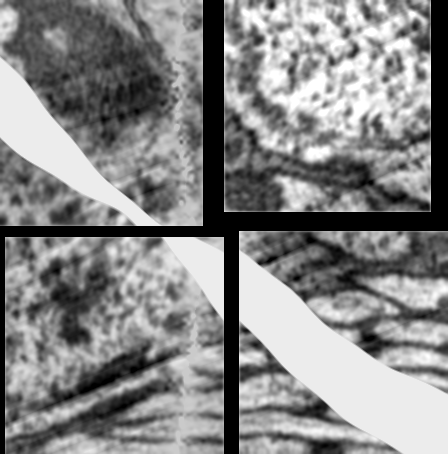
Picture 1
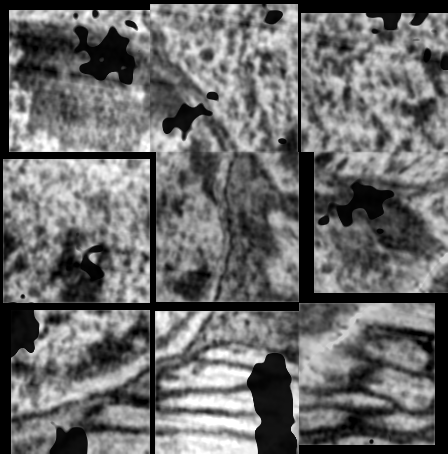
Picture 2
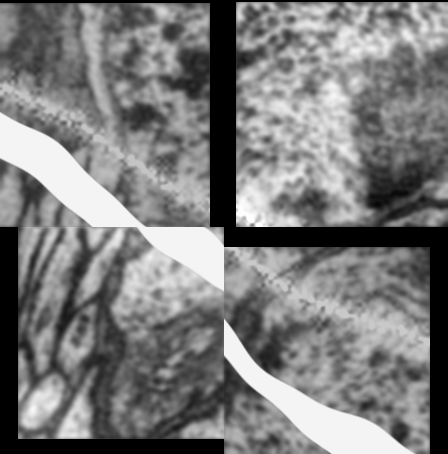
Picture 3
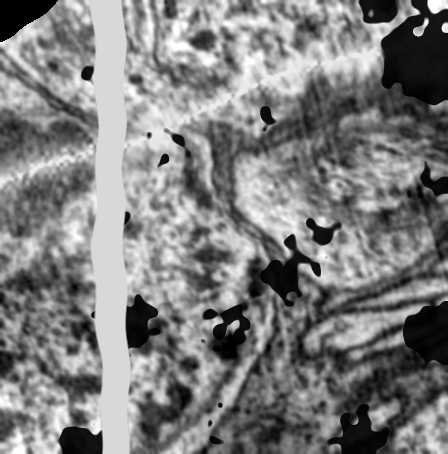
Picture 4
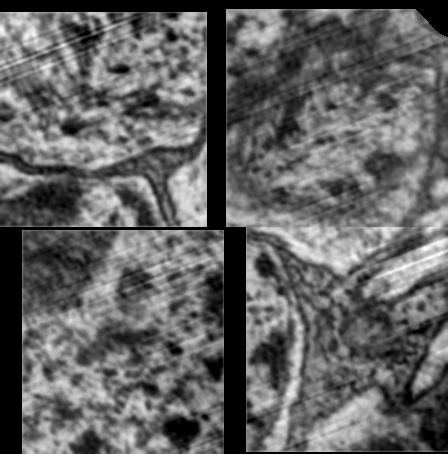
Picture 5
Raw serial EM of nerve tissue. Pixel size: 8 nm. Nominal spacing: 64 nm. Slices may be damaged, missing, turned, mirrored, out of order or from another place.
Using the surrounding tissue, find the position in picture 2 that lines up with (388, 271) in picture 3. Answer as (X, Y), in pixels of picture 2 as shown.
(220, 52)

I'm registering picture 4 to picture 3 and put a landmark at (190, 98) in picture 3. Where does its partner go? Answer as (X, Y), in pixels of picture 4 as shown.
(171, 319)

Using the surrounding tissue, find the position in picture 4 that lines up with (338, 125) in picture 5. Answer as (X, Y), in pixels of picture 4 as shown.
(392, 158)

